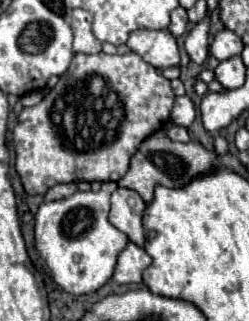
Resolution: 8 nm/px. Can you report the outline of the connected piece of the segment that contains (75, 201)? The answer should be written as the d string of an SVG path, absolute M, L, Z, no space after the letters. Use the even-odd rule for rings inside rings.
M104 182L98 192L76 190L72 196L44 202L34 218L36 250L48 264L54 282L70 294L88 294L102 288L114 272L116 256L128 244L126 234L108 222L110 194L116 182Z

